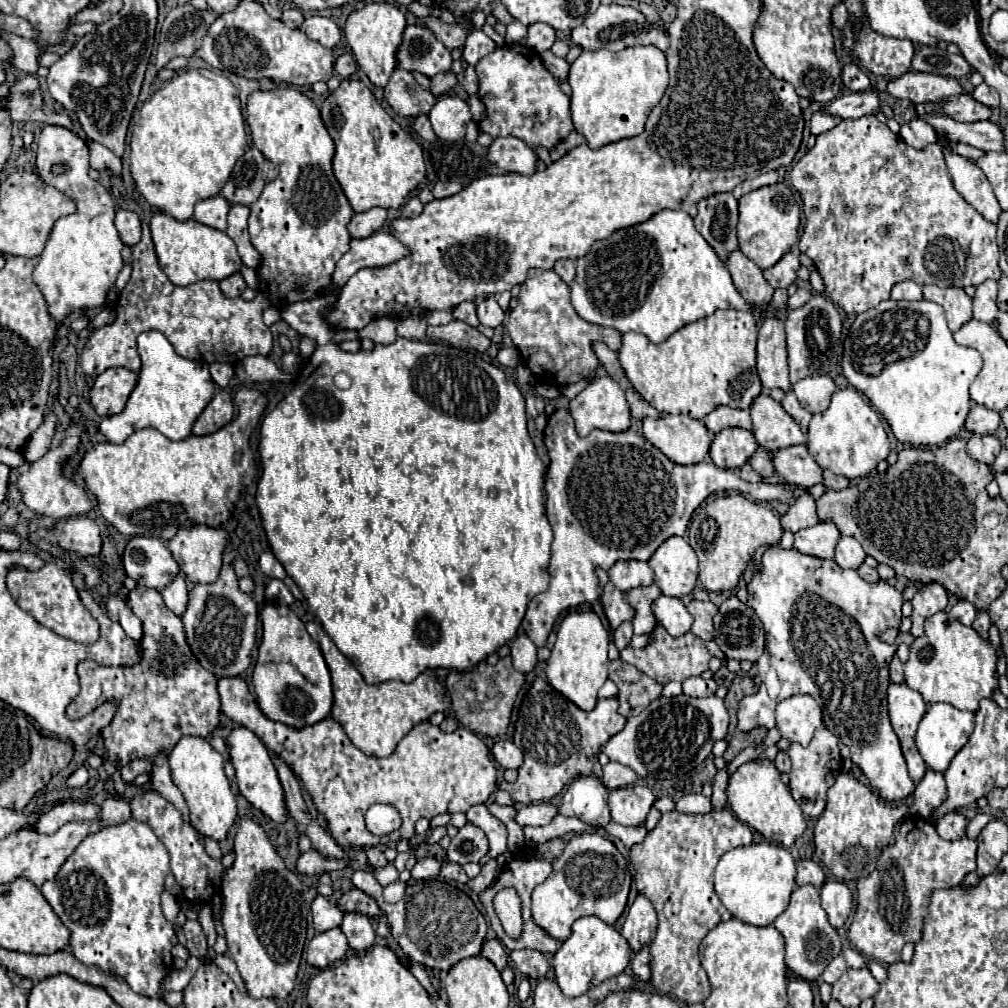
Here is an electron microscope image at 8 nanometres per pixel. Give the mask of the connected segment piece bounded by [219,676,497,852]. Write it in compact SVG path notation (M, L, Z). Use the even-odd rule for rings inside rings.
M239 676L221 678L219 696L221 712L233 722L253 730L303 782L305 790L311 794L315 810L327 820L327 828L341 848L359 852L365 846L395 844L403 838L409 840L415 834L415 822L419 818L431 820L443 812L467 812L471 806L487 802L497 790L497 770L491 762L489 750L485 742L465 726L445 734L429 724L429 720L415 724L391 756L377 758L357 750L333 718L325 718L299 730L269 720L253 700L245 680ZM377 802L391 804L401 814L401 828L389 836L373 836L371 832L365 832L363 816L369 806Z

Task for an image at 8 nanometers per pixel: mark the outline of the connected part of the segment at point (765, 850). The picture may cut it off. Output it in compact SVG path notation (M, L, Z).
M749 844L741 848L733 848L721 856L715 868L715 892L719 900L725 904L725 908L741 922L753 924L753 926L769 926L773 920L787 908L789 896L795 890L795 860L791 852L779 844Z

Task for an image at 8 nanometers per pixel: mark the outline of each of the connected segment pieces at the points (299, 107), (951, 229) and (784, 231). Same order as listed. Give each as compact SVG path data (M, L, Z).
M273 88L273 90L257 90L249 94L247 100L247 124L251 130L253 144L279 166L279 176L265 184L259 200L251 204L249 216L249 234L253 246L261 252L263 264L257 268L259 272L259 290L267 292L269 300L275 308L285 308L287 304L299 300L311 300L325 292L331 284L331 272L335 270L337 260L349 248L349 232L347 222L353 216L353 208L349 206L337 178L333 176L331 160L335 152L335 144L323 126L319 108L295 88Z
M861 116L857 120L841 120L835 128L823 132L817 136L817 142L815 146L793 166L791 170L791 184L793 188L801 194L801 200L803 200L803 214L805 214L805 228L803 228L803 234L799 238L799 250L805 252L815 268L819 270L823 282L825 282L825 296L829 296L839 308L843 308L845 314L861 314L861 312L867 312L869 308L875 308L879 302L887 300L889 298L889 292L891 292L891 286L897 284L897 282L903 282L905 278L907 280L913 280L917 284L935 284L935 286L959 286L959 288L965 288L965 286L979 286L983 284L985 280L993 278L993 280L999 280L1001 272L999 272L999 248L995 244L995 230L997 230L997 224L985 220L953 186L949 174L947 174L947 166L943 164L943 152L937 144L929 144L921 150L909 146L903 142L901 136L893 134L883 122L879 122L875 116Z
M771 184L757 188L739 198L739 224L737 224L737 238L739 250L753 260L761 270L775 266L785 252L797 242L797 228L799 228L801 210L795 202L793 192L783 184Z

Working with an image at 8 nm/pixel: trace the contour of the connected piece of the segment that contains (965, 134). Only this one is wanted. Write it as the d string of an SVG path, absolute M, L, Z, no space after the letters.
M921 116L923 120L931 120L931 126L937 134L947 134L951 140L971 144L981 150L1005 152L1003 146L1003 128L991 120L959 124L955 120L947 120L947 116Z

